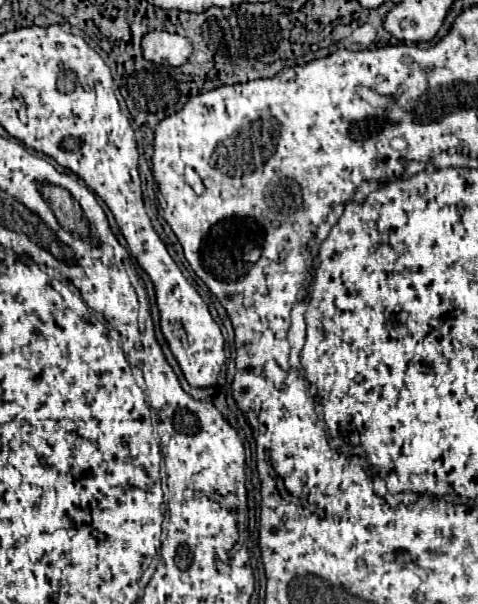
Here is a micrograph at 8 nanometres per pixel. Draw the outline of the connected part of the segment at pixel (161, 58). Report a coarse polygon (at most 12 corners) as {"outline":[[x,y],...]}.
{"outline":[[168,31],[142,37],[142,55],[152,63],[180,67],[192,45]]}

